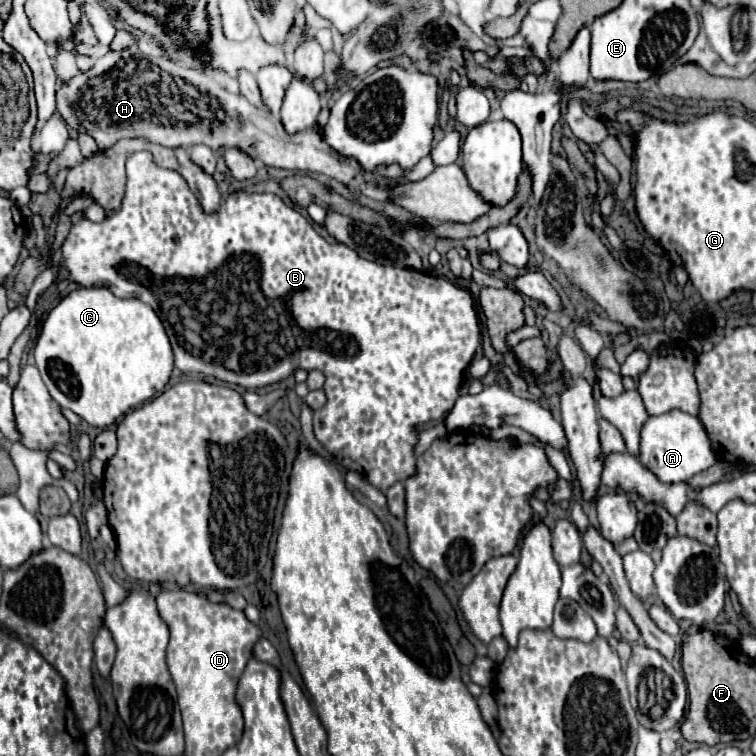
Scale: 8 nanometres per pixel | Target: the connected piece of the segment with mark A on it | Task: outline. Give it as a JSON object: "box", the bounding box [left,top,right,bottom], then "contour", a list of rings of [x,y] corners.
{"box":[640,410,716,482],"contour":[[[670,410],[664,416],[650,416],[644,424],[640,436],[640,462],[664,482],[686,482],[694,474],[710,468],[716,456],[700,420],[682,410]]]}

